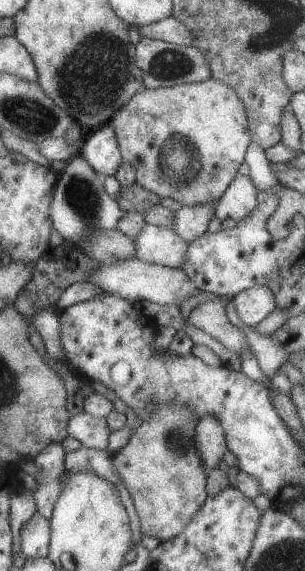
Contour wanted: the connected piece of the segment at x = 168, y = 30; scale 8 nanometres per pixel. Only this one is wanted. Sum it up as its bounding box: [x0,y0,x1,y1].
[139,16,193,47]

